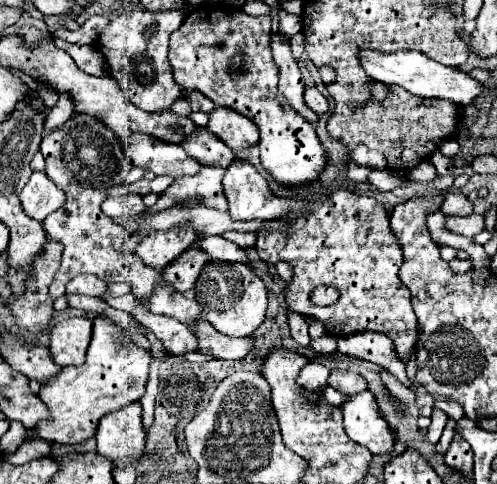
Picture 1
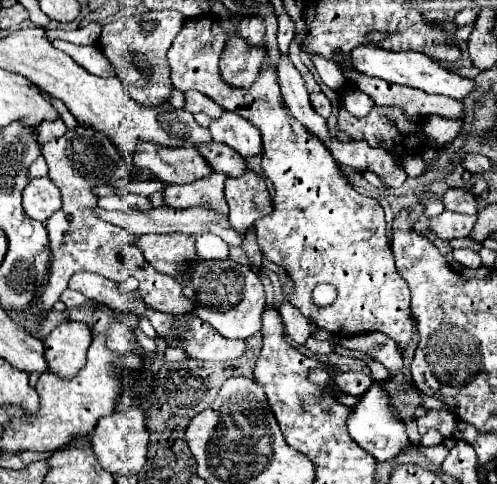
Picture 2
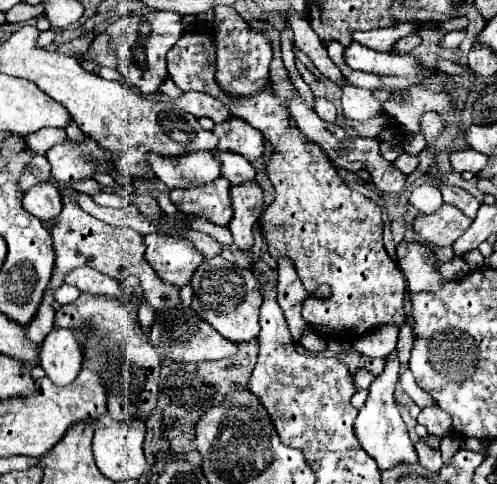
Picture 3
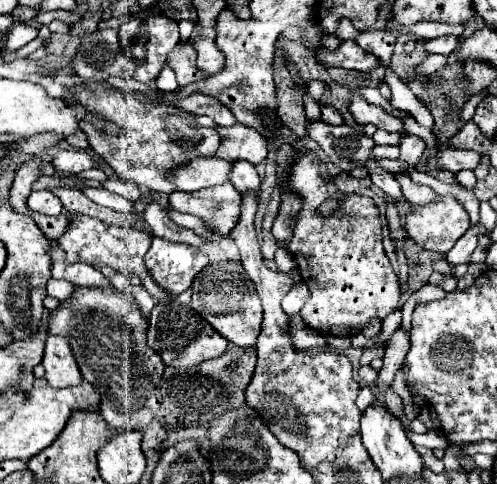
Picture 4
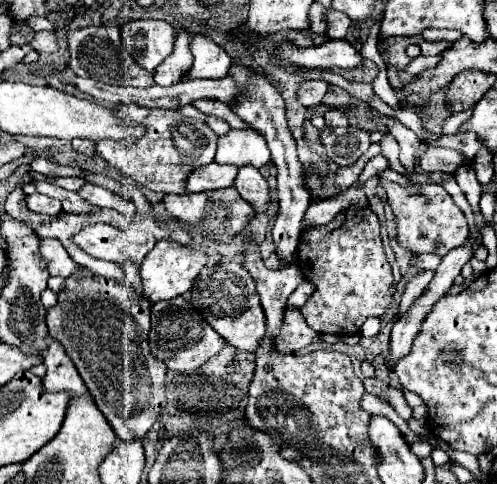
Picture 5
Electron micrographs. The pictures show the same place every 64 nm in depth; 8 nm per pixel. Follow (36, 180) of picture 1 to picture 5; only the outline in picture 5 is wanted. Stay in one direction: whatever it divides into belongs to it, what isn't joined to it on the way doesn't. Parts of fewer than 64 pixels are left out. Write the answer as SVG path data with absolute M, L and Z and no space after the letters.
M38 192L26 196L26 206L28 206L28 210L32 210L36 214L46 214L46 216L56 216L62 210L60 200L48 198L48 196L38 194Z

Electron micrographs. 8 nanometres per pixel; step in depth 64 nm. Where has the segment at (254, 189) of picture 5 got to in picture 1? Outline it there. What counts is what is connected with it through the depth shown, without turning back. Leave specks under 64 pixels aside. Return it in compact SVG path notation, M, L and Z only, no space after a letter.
M200 128L200 132L196 132L192 140L186 140L182 148L188 150L190 156L196 156L200 164L206 166L228 168L236 160L236 154L228 146L224 146L222 140L216 140L216 136L208 134L206 128Z

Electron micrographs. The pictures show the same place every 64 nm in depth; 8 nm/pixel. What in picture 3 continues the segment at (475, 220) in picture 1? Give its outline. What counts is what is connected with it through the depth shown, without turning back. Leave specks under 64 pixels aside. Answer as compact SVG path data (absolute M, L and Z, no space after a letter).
M444 202L432 214L418 214L412 222L412 230L418 234L420 242L444 248L452 246L462 236L462 232L468 230L468 224L472 224L472 218L468 218L454 204Z

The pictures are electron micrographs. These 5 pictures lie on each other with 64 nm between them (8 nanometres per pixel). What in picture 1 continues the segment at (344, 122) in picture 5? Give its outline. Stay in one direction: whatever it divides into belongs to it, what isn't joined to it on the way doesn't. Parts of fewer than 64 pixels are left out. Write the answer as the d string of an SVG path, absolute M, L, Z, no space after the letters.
M306 88L304 100L316 114L328 114L328 100L320 94L318 88Z

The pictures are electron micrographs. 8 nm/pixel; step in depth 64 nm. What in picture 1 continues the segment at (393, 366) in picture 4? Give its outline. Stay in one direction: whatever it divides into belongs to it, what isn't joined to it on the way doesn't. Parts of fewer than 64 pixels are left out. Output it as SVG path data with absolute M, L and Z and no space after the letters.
M370 390L350 396L342 404L346 434L366 446L372 454L390 454L396 442L394 430L382 418L378 402Z

